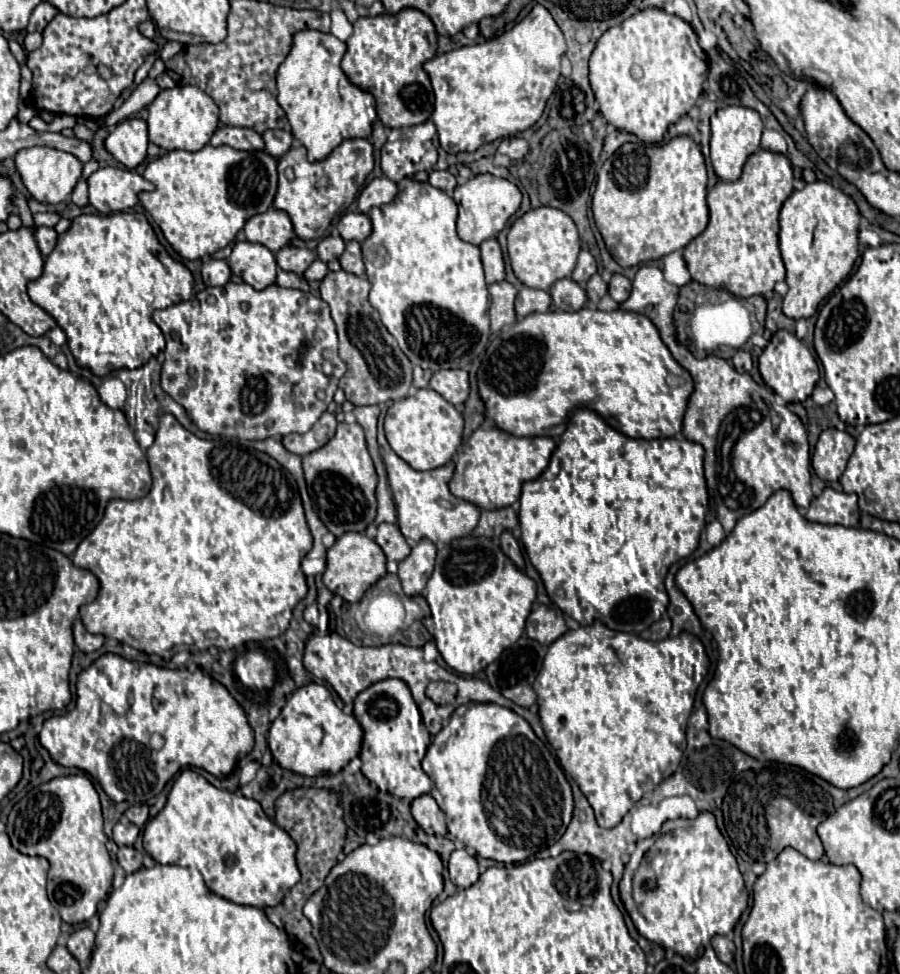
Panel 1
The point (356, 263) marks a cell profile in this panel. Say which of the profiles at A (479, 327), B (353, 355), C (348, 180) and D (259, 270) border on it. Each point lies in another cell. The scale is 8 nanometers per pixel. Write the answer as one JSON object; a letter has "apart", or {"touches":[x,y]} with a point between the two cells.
{"A":{"touches":[363,260]},"B":{"touches":[353,273]},"C":"apart","D":"apart"}

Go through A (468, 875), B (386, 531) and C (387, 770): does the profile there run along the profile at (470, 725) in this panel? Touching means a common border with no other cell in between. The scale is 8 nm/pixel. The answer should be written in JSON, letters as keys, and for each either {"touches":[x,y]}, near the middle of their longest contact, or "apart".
{"A":{"touches":[469,851]},"B":"apart","C":{"touches":[423,768]}}

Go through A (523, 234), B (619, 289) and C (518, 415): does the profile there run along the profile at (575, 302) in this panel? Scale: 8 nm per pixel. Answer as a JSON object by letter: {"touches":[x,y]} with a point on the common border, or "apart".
{"A":{"touches":[557,280]},"B":"apart","C":{"touches":[571,310]}}

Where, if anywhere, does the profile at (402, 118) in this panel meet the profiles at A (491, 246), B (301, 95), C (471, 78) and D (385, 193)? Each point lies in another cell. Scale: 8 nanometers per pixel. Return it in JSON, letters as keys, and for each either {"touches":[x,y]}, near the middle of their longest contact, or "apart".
{"A":"apart","B":{"touches":[357,85]},"C":{"touches":[430,84]},"D":"apart"}

